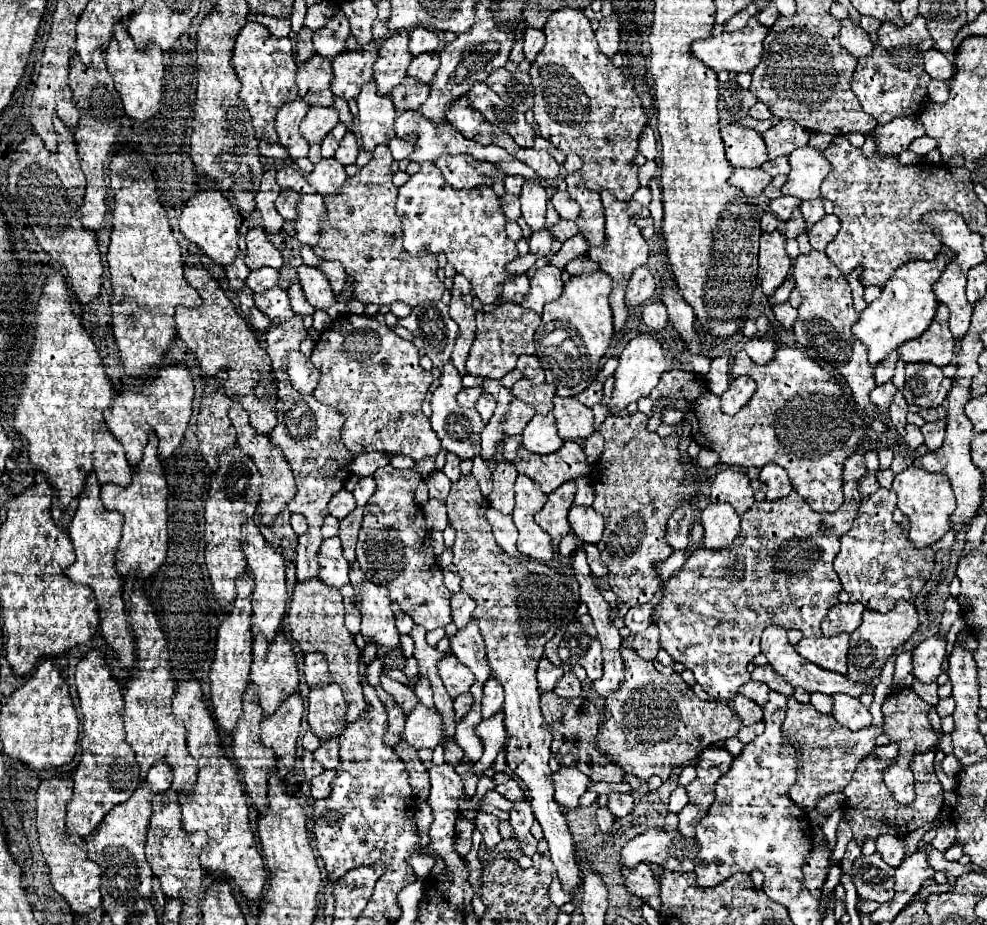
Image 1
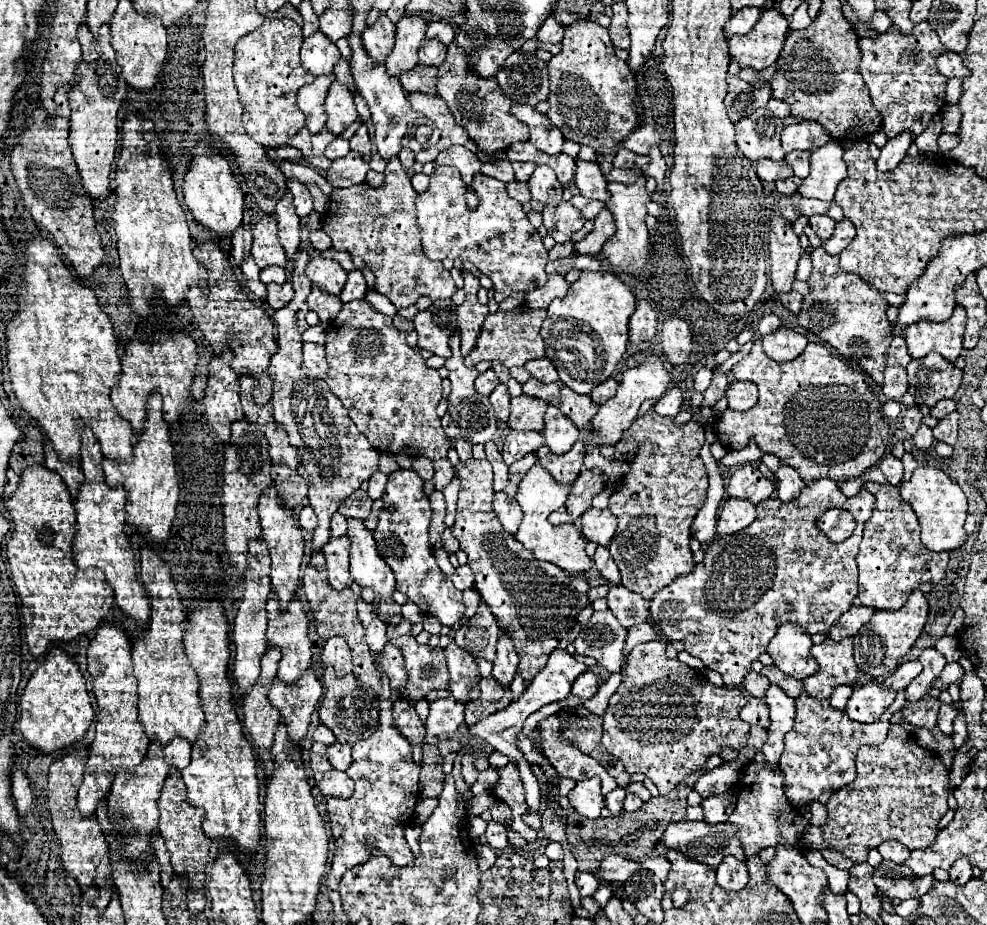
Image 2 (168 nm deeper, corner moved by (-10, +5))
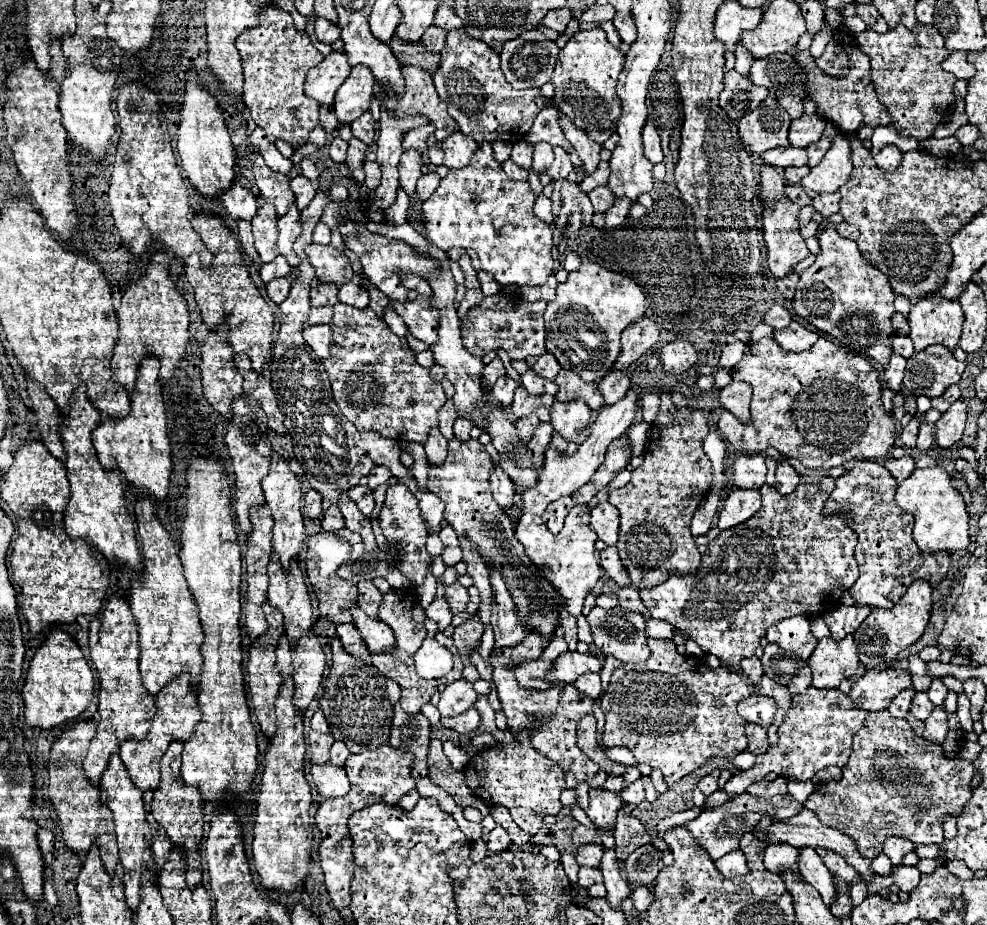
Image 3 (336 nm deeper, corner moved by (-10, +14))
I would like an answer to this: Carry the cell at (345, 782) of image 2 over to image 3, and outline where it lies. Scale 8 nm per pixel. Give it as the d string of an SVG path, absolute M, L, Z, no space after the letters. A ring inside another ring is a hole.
M332 762L314 764L312 766L312 780L324 798L344 796L350 790L350 782L348 782L344 768L334 766Z

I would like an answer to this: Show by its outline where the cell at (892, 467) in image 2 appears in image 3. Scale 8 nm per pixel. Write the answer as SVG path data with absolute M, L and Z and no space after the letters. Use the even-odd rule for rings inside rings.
M902 456L898 460L888 458L884 462L884 466L890 470L890 474L896 478L896 482L904 482L916 470L916 464L914 464L914 458L912 456Z

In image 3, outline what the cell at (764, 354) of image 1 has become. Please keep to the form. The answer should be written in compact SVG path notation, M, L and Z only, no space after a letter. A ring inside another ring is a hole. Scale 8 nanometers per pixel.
M792 322L788 328L774 332L774 340L776 340L784 350L790 350L790 352L804 352L804 350L812 348L812 344L816 344L818 338L820 338L818 334L806 330L806 328L800 326L798 322Z

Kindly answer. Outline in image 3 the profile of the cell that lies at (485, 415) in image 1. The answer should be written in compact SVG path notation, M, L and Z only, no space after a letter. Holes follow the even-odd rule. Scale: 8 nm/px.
M502 376L496 384L494 384L494 390L492 390L492 398L496 402L500 402L502 406L510 406L512 404L512 394L514 390L518 388L520 384L516 380L512 380L510 376Z

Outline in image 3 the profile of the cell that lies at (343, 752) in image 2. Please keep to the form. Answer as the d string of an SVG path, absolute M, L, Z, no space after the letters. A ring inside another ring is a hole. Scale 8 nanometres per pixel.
M334 742L334 746L330 748L330 762L336 766L344 766L346 758L348 758L348 748L344 742Z

